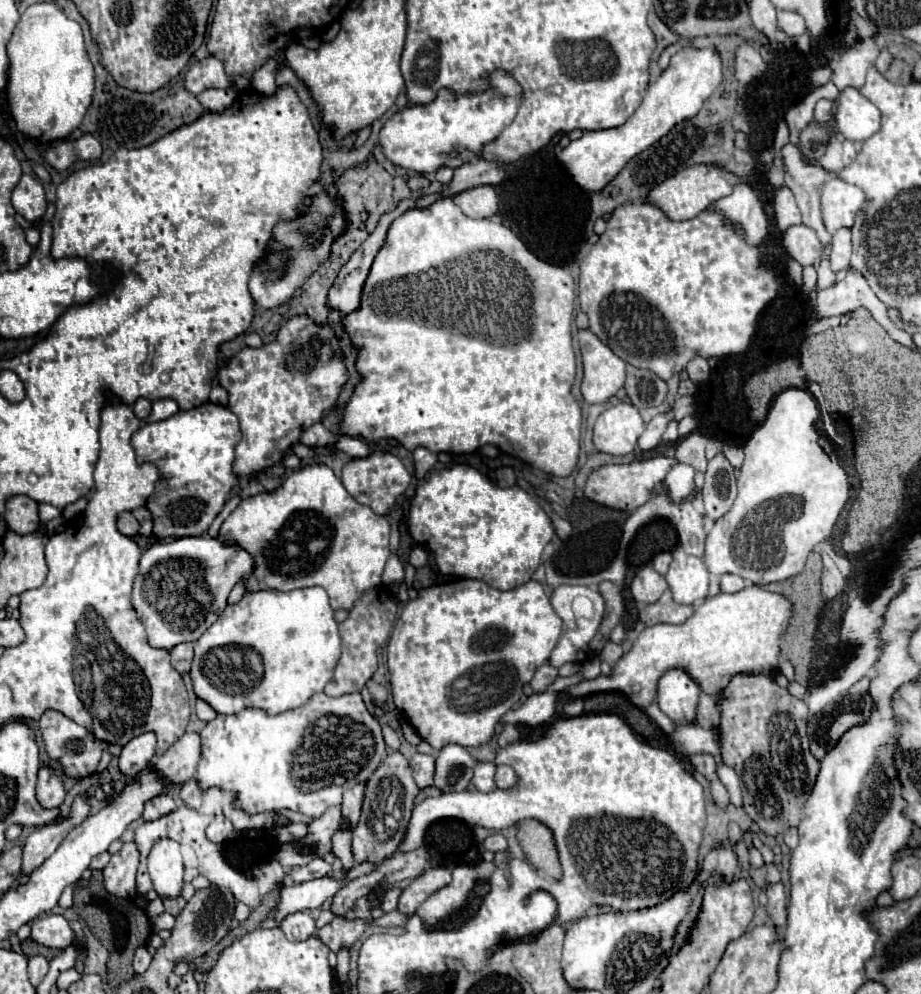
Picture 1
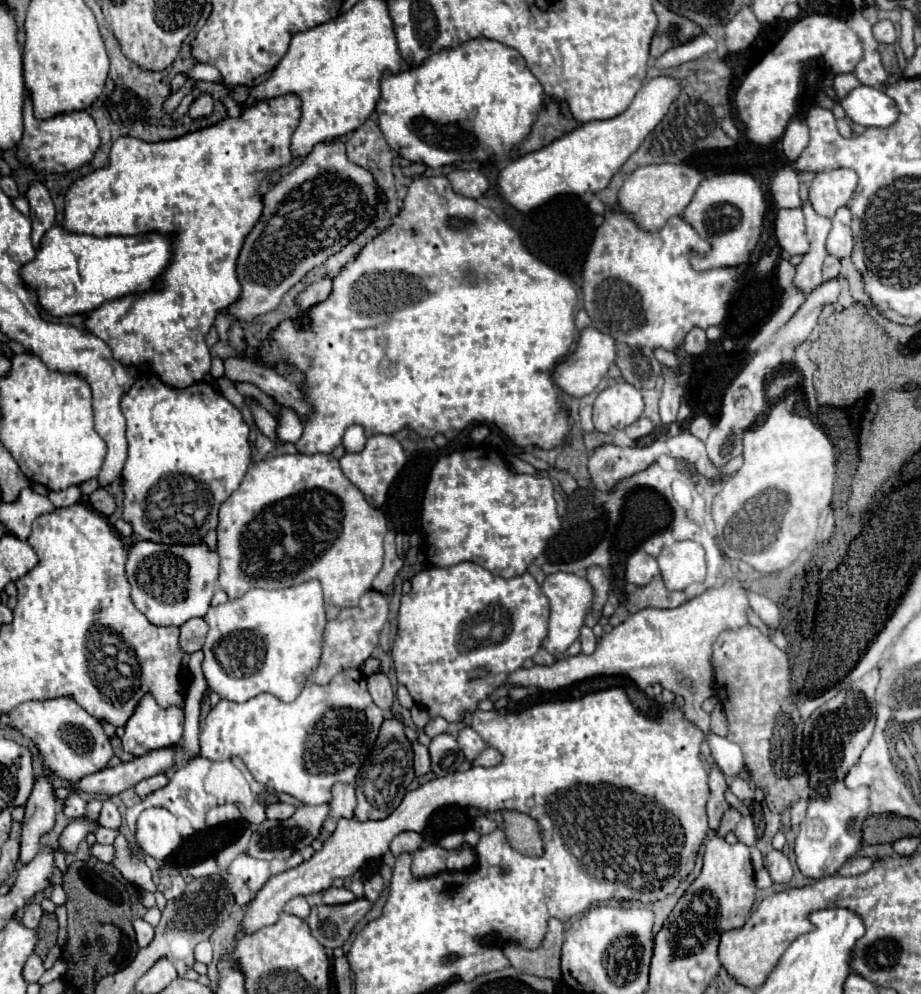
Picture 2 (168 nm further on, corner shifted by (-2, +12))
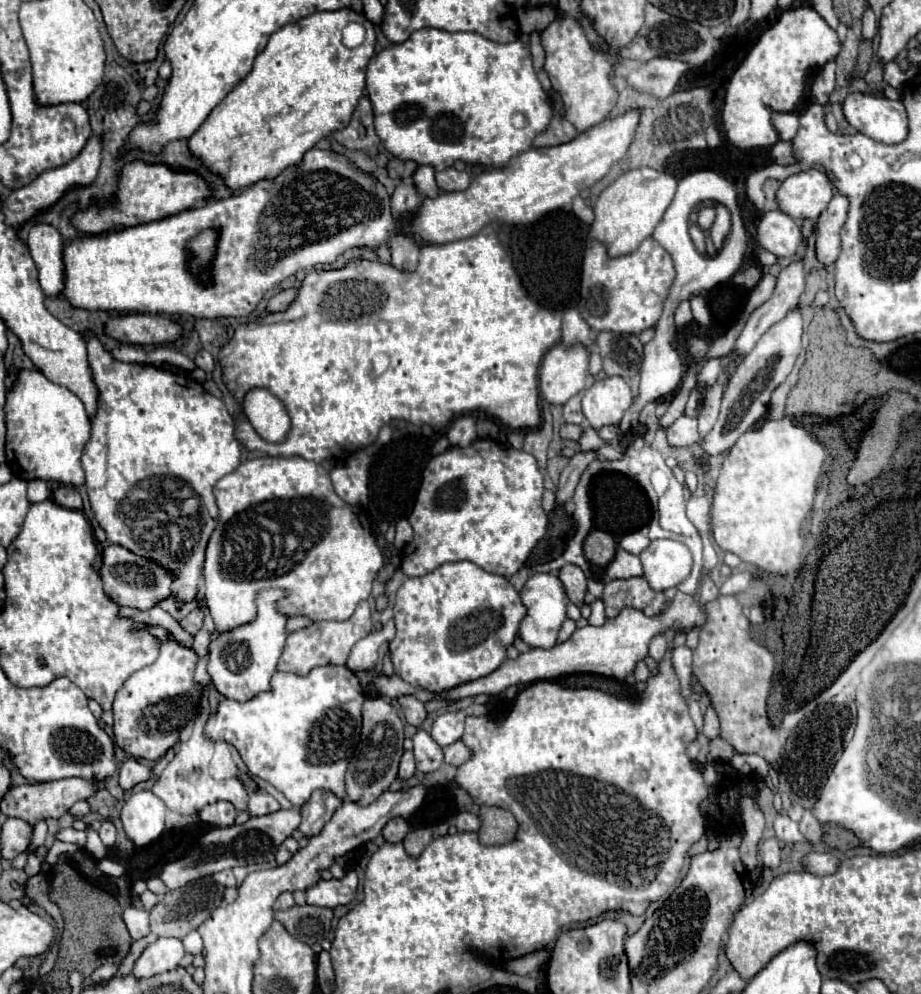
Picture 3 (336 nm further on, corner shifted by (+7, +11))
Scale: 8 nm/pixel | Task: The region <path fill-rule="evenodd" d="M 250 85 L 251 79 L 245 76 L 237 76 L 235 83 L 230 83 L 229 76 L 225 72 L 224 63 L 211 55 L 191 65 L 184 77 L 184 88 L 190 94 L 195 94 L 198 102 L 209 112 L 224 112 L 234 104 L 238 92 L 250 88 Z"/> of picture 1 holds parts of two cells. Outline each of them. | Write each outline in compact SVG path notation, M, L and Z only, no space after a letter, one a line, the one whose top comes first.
M211 55L191 65L184 77L184 88L195 95L211 88L232 88L239 92L250 88L250 85L251 79L245 76L237 76L235 83L230 83L224 63Z
M232 88L203 90L200 94L196 95L196 99L206 111L209 112L224 112L229 106L232 106L238 96L237 90Z

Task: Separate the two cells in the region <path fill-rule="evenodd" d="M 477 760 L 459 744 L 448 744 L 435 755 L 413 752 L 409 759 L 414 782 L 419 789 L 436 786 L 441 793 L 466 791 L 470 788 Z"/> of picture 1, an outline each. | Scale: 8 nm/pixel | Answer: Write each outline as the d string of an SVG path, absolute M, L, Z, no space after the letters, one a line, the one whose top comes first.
M448 744L435 754L433 785L441 793L466 791L470 788L477 760L459 744Z
M415 751L411 759L409 759L409 767L412 777L414 777L414 782L416 782L419 789L433 786L435 755L428 755Z

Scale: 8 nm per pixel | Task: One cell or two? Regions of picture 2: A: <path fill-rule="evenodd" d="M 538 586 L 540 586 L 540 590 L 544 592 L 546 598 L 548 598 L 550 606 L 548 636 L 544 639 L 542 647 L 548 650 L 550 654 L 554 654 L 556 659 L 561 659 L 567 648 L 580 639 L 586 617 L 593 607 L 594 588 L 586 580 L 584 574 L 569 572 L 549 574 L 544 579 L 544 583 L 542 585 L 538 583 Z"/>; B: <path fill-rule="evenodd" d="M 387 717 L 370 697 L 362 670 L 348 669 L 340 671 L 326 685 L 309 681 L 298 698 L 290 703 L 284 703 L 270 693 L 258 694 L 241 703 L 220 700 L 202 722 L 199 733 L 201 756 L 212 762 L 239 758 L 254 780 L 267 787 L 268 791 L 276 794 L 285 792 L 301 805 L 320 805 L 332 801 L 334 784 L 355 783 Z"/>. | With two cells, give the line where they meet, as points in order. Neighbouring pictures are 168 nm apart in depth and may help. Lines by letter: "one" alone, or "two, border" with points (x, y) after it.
A: one
B: one

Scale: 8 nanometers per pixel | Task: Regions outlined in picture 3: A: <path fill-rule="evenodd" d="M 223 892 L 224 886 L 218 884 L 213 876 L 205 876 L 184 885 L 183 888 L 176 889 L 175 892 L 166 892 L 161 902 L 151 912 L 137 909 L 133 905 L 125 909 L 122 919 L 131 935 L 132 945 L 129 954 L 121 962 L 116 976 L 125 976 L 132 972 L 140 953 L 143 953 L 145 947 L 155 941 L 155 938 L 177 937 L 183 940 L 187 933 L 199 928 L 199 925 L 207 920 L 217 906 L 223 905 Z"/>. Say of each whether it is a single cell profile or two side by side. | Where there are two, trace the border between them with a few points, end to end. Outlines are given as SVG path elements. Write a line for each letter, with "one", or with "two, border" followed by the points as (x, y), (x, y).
A: two, border (150, 912), (149, 933), (137, 940), (132, 940)

